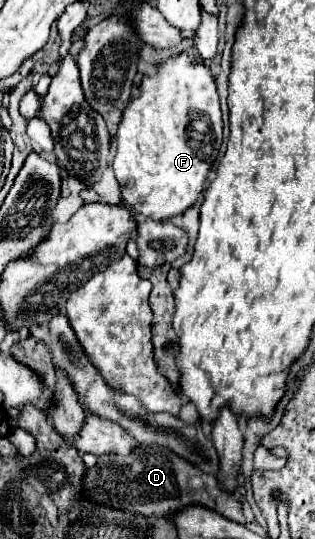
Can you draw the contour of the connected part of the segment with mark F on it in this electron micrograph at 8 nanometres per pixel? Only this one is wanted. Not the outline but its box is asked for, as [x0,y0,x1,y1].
[113,49,221,219]

